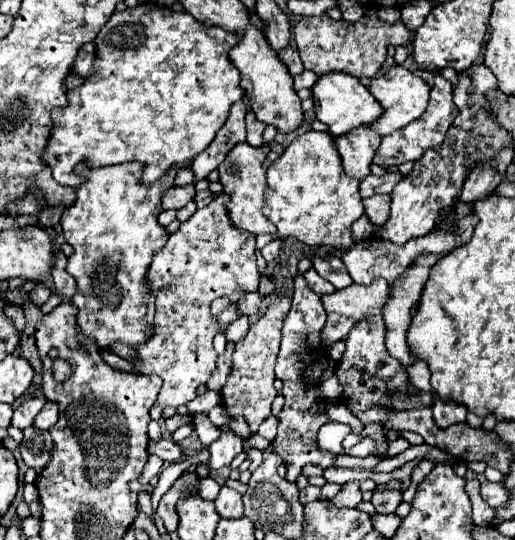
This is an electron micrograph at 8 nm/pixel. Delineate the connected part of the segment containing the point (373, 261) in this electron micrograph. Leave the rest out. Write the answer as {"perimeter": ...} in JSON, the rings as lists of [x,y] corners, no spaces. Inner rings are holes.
{"perimeter":[[[471,214],[457,222],[457,229],[454,232],[445,232],[444,230],[434,230],[422,238],[412,238],[410,242],[396,246],[394,242],[382,242],[380,238],[368,238],[362,242],[356,242],[350,250],[346,250],[344,256],[344,266],[352,280],[356,284],[372,284],[374,278],[384,278],[388,284],[394,284],[402,274],[410,268],[414,258],[420,258],[422,254],[448,254],[454,246],[460,246],[469,242],[473,235],[474,228],[478,223],[476,215]]]}

